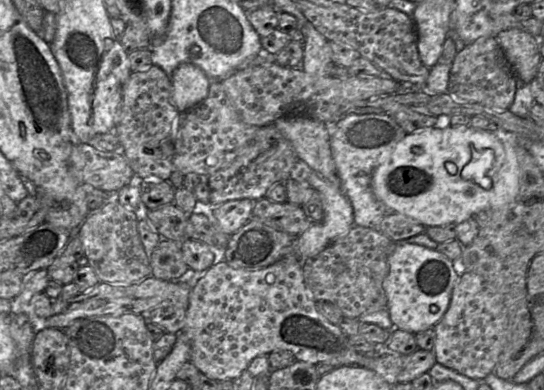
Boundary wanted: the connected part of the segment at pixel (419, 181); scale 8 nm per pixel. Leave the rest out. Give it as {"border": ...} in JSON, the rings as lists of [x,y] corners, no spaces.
{"border":[[[448,126],[446,128],[424,128],[420,131],[406,134],[398,142],[388,158],[382,162],[374,171],[372,185],[373,190],[379,201],[387,208],[388,212],[396,212],[417,220],[425,227],[445,226],[448,224],[459,224],[481,210],[498,209],[513,201],[519,191],[520,166],[511,144],[506,140],[500,140],[493,132],[471,126]]]}

